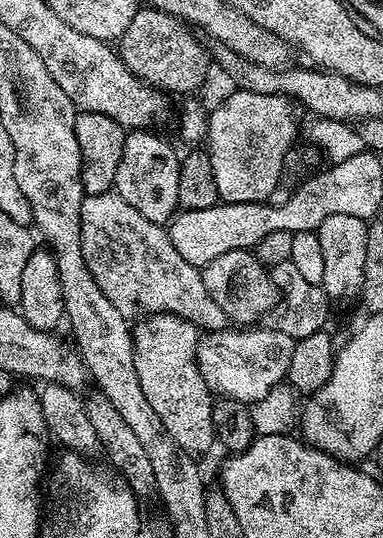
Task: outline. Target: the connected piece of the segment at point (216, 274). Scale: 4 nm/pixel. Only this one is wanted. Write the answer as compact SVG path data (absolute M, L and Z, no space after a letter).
M242 248L229 250L229 254L221 254L213 258L201 269L205 290L209 290L209 298L225 310L228 321L235 326L255 326L262 316L266 317L275 307L277 289L270 271L255 257L254 251Z

